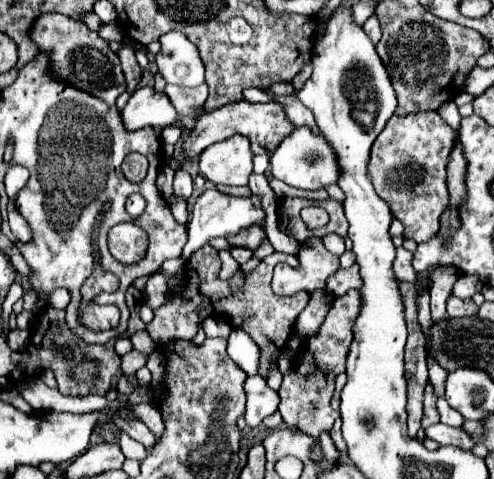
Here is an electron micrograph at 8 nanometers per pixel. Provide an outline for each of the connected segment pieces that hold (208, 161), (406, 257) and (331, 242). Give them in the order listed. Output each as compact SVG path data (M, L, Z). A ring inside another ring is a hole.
M234 135L200 153L200 173L214 185L248 185L252 157L246 137Z
M404 247L396 249L396 259L394 259L394 273L402 281L418 281L418 273L412 267L412 253L406 251Z
M336 233L327 234L322 240L326 249L336 256L342 255L346 250L344 238Z

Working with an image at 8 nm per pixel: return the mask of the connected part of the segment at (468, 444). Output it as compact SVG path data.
M442 423L428 427L426 437L434 439L440 445L456 445L460 449L472 449L474 447L474 439L464 429L448 427L448 425L442 425Z

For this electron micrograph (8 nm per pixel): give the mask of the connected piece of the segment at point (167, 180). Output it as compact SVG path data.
M162 169L162 173L158 175L158 189L160 189L162 197L172 195L172 177L174 177L172 169Z

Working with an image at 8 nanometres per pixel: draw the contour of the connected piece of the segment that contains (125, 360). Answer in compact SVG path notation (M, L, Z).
M130 351L128 355L122 355L122 371L124 373L136 373L140 367L144 367L146 357L140 351Z

